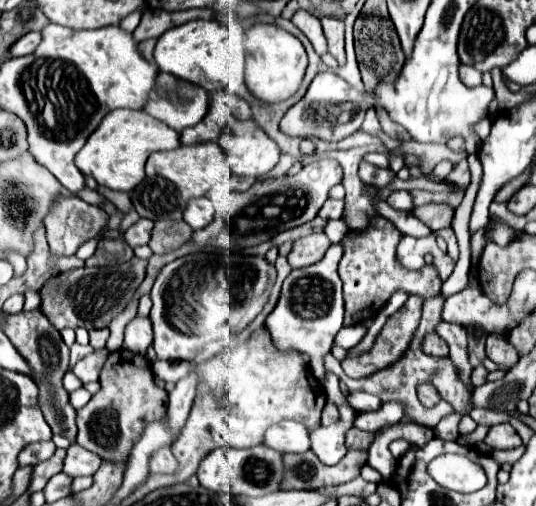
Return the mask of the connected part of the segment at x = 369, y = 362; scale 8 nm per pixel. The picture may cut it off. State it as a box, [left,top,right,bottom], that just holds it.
[342,295,424,379]

